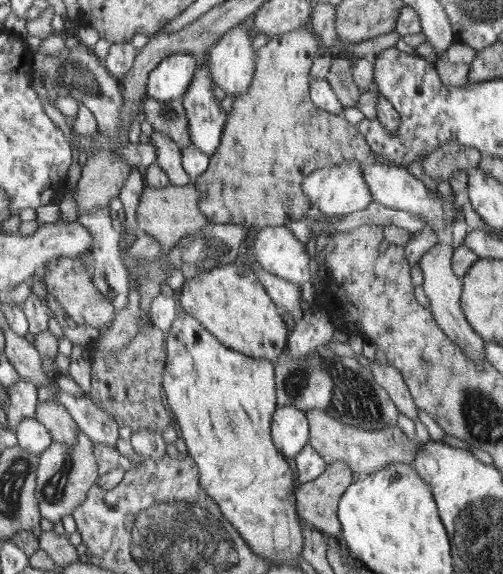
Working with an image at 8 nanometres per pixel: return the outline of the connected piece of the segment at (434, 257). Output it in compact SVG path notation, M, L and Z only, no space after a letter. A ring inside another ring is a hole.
M441 237L435 245L432 245L420 261L417 263L422 268L423 282L419 288L422 299L428 304L428 309L434 314L434 321L442 329L445 336L451 339L456 345L465 350L465 356L474 363L485 359L483 348L484 341L467 324L459 306L459 295L461 294L461 279L457 278L451 270L451 258L453 253L446 238Z

